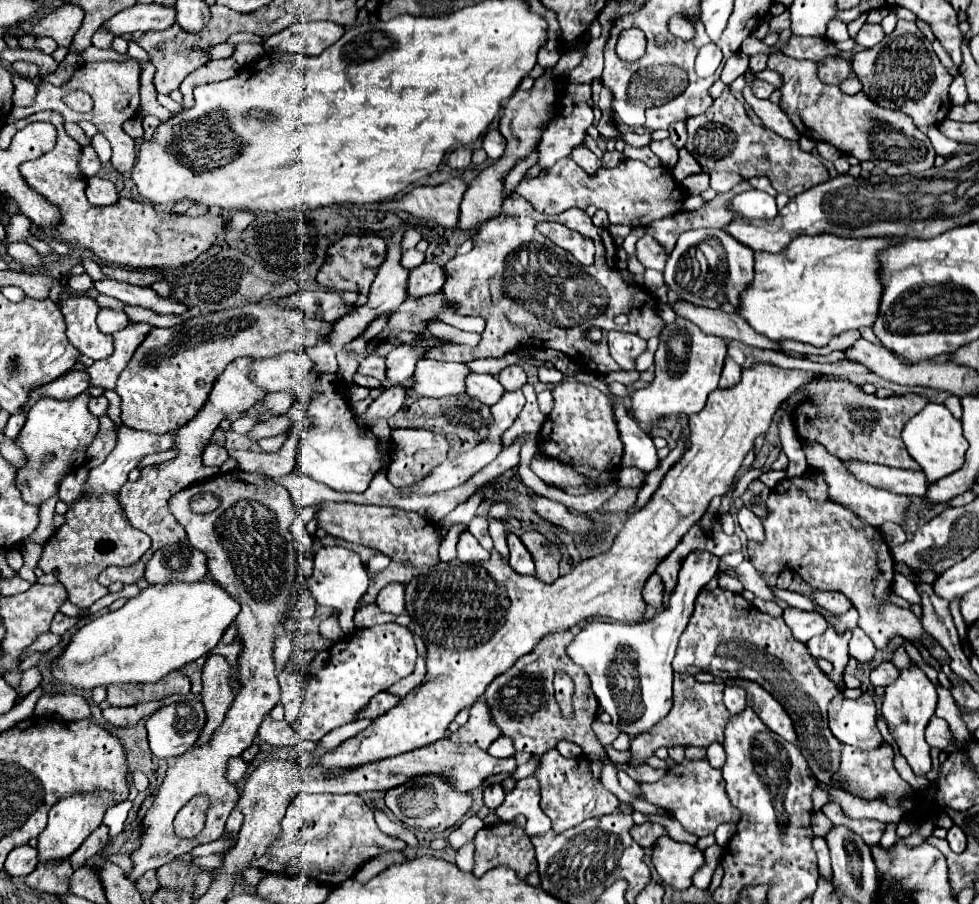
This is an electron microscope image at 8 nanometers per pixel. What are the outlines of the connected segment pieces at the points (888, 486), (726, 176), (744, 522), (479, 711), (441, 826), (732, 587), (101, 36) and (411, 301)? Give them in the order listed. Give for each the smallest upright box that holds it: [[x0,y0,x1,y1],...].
[[844,460,928,496],[710,172,744,192],[738,508,764,540],[448,700,500,750],[386,776,470,834],[717,572,744,594],[92,28,114,48],[388,294,448,332]]

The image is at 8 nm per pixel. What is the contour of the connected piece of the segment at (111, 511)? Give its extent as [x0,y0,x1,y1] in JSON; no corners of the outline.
[38,494,150,608]

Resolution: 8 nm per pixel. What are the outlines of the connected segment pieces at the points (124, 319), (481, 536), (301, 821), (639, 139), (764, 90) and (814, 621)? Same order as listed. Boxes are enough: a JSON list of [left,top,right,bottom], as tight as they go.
[[96,308,128,334],[468,520,492,550],[250,794,406,886],[622,132,650,146],[752,80,774,98],[784,606,828,642]]

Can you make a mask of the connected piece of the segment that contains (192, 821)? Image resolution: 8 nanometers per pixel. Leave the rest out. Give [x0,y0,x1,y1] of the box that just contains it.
[174,796,210,838]

